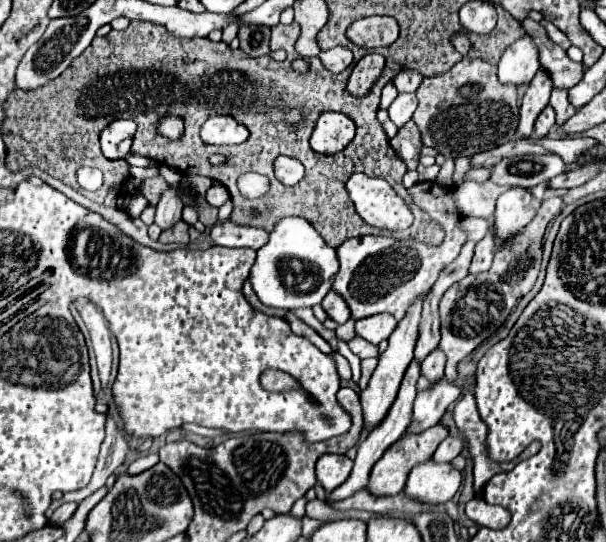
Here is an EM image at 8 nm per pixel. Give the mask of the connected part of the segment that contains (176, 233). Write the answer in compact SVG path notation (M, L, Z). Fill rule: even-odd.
M183 221L175 223L173 227L169 229L163 229L163 233L159 235L159 241L161 243L181 243L181 245L187 245L189 243L189 233L187 233L187 225Z

